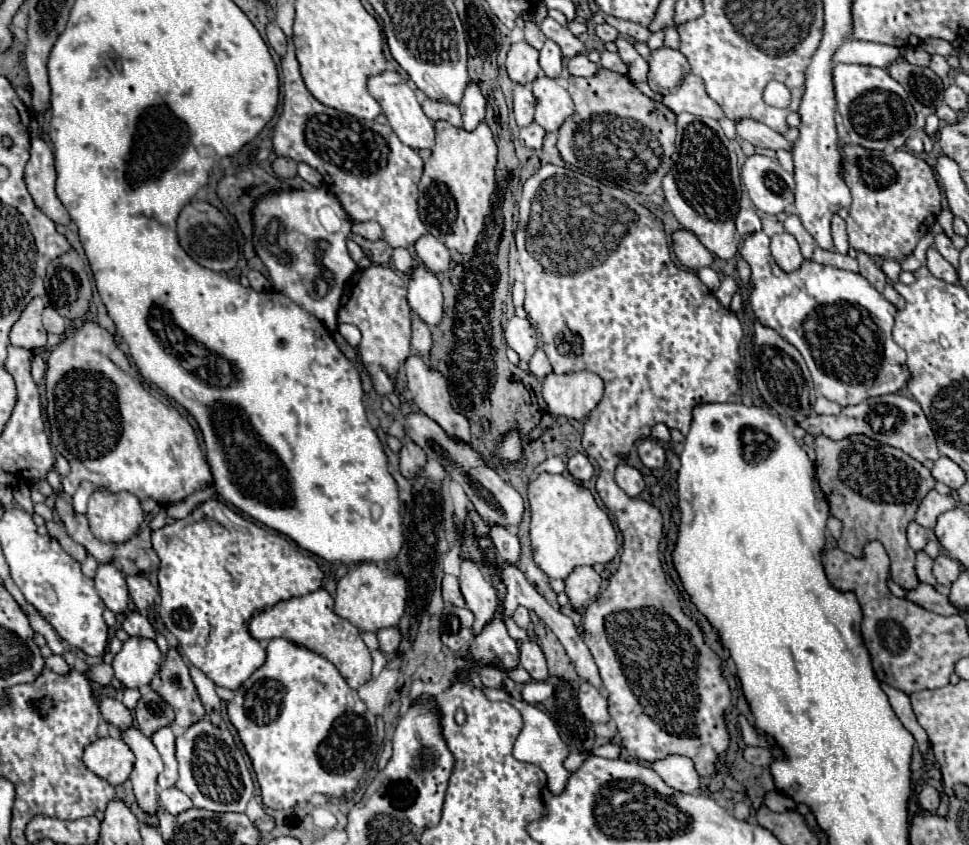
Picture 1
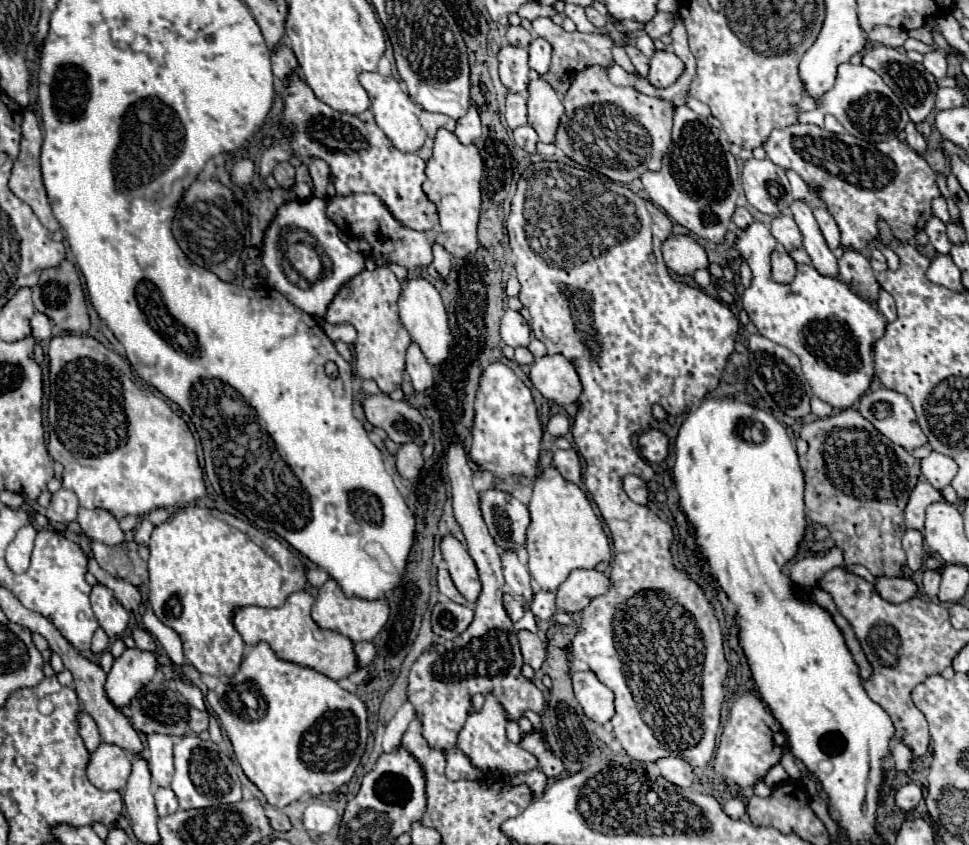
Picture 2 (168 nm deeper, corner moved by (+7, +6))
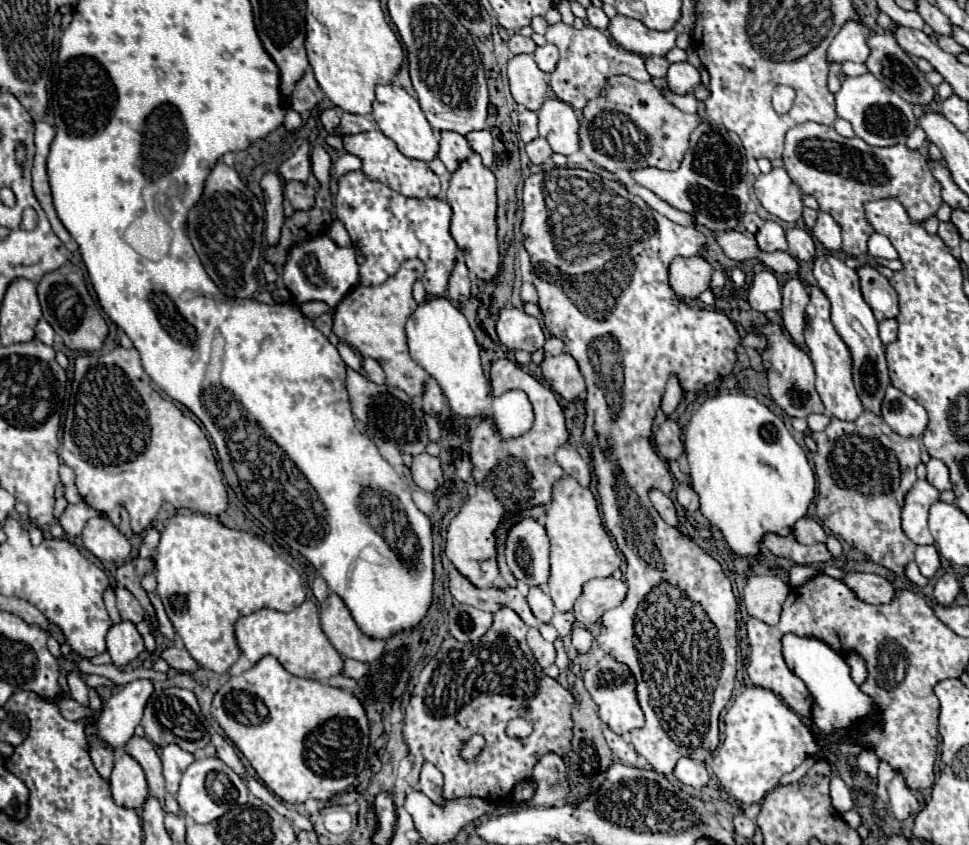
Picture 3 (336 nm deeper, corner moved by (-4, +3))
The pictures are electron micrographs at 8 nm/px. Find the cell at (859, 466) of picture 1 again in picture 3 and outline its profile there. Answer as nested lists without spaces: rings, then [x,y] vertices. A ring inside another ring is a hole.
[[[869,411],[853,423],[833,417],[825,431],[811,433],[811,437],[817,443],[817,451],[813,453],[817,479],[815,511],[821,525],[867,555],[873,563],[883,565],[895,575],[903,575],[917,547],[901,531],[901,503],[917,479],[915,467],[921,463],[919,439],[901,437],[883,419],[869,415]]]

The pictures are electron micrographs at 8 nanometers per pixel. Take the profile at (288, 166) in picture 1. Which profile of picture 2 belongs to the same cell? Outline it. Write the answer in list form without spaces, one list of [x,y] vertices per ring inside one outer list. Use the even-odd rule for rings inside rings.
[[[280,162],[272,174],[282,188],[290,188],[290,184],[294,182],[294,166],[290,162]]]

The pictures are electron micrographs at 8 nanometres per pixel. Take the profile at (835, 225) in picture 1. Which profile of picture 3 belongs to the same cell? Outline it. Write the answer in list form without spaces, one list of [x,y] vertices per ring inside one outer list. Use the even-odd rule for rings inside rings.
[[[819,213],[819,219],[811,233],[819,243],[823,243],[825,249],[837,251],[841,247],[841,227],[837,227],[835,219],[827,213]]]

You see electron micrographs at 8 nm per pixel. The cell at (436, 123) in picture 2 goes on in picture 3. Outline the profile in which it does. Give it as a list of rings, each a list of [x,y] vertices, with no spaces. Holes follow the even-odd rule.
[[[441,131],[441,149],[439,159],[445,163],[447,173],[455,173],[459,165],[473,153],[467,139],[461,135],[453,135],[453,131]]]

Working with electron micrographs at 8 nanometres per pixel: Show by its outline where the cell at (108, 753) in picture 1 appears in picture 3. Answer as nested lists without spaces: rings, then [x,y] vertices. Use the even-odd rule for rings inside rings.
[[[121,753],[111,773],[111,793],[117,805],[141,809],[149,795],[147,779],[141,765],[127,753]]]

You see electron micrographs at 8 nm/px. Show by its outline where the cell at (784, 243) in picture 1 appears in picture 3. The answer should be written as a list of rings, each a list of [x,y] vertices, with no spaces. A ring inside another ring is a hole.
[[[789,279],[781,287],[781,295],[783,295],[783,311],[781,311],[783,325],[789,331],[791,339],[799,345],[799,349],[809,353],[807,345],[805,345],[805,337],[803,337],[803,333],[805,333],[805,307],[809,303],[807,287],[797,279]]]

